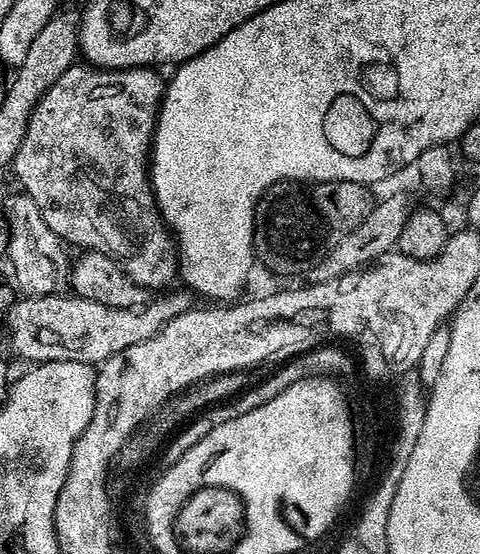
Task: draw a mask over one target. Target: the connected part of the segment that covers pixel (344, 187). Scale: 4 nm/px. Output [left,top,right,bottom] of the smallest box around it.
[252,182,374,276]

